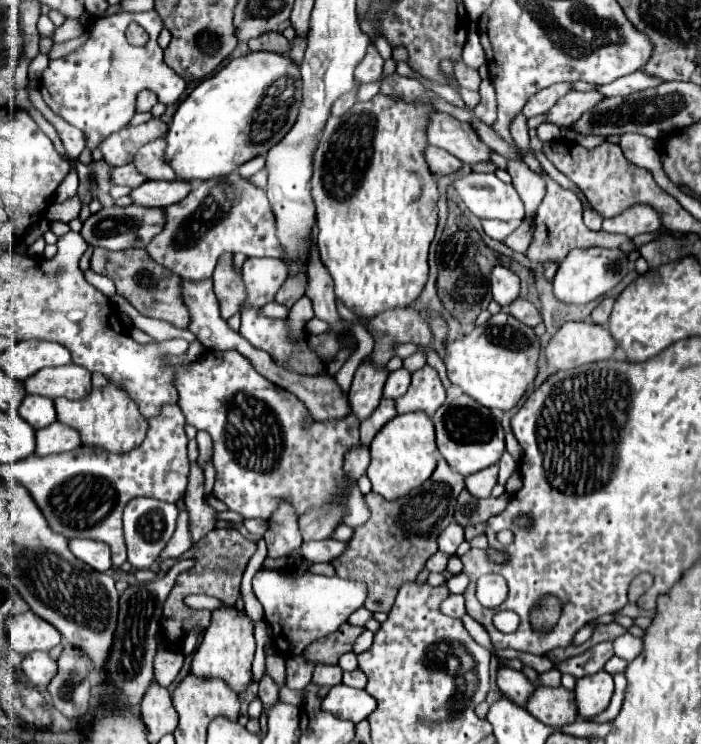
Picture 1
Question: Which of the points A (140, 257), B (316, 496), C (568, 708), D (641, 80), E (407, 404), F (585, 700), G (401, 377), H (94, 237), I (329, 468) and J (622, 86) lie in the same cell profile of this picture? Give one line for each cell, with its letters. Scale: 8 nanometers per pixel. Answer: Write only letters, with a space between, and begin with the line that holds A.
A
B I
C
D J
E
F
G
H

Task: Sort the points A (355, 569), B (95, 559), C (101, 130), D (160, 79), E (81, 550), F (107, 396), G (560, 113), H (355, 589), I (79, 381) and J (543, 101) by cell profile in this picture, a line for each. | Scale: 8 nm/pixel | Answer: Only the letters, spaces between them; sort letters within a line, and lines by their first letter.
A
B E
C D
F
G
H
I
J

